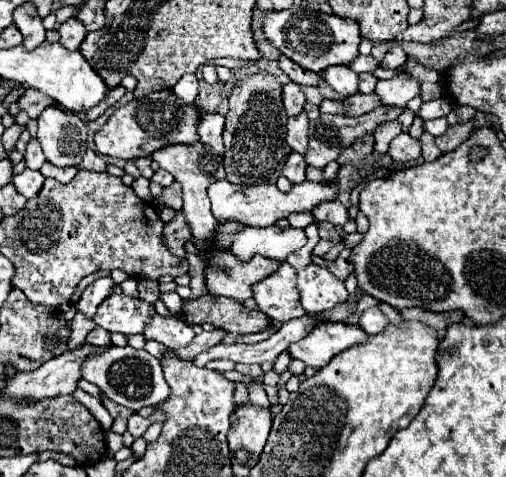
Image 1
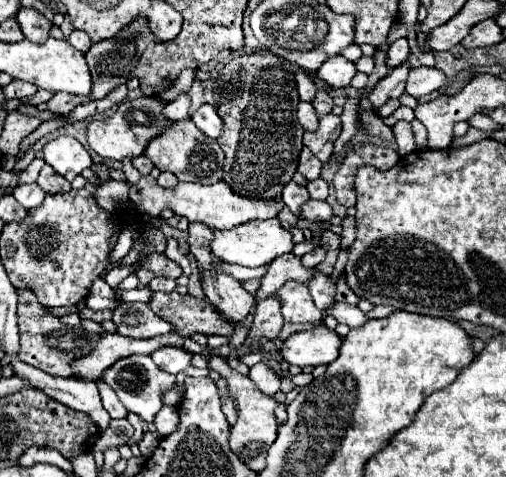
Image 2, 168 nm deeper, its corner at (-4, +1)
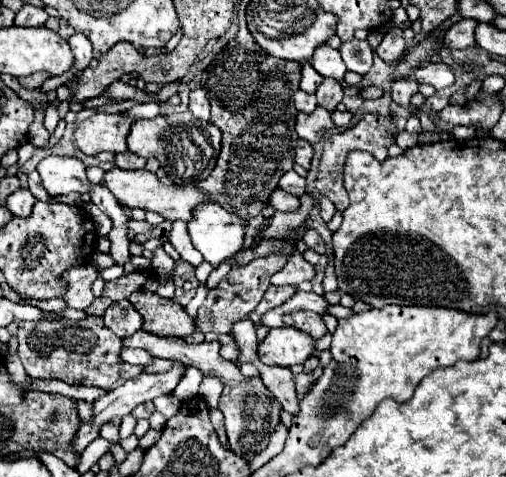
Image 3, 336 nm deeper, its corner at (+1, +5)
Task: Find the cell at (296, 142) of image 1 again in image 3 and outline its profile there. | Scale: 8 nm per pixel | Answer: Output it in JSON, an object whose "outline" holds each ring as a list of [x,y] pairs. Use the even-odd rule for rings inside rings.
{"outline":[[[297,91],[295,97],[293,97],[293,101],[295,101],[297,111],[303,111],[303,113],[313,113],[315,107],[317,107],[315,95],[307,95],[307,93],[303,93],[303,91]]]}

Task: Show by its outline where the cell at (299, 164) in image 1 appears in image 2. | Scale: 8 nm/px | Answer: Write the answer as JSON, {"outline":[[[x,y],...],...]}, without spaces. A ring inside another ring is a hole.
{"outline":[[[302,149],[302,153],[300,153],[300,163],[298,163],[298,171],[308,179],[308,181],[312,181],[312,179],[318,179],[320,177],[320,167],[322,167],[322,163],[318,161],[318,157],[314,157],[312,153],[310,153],[310,149]]]}

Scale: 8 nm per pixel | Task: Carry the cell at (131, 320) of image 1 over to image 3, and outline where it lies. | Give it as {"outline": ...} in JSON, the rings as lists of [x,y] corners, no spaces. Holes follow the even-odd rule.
{"outline":[[[91,263],[81,265],[77,269],[69,269],[69,273],[65,273],[65,281],[69,281],[69,289],[67,289],[63,299],[67,301],[69,307],[87,309],[95,301],[91,285],[93,285],[97,275],[99,273]]]}

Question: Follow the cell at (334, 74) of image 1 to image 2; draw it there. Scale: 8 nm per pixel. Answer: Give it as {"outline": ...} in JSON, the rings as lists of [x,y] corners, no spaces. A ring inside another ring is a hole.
{"outline":[[[330,57],[330,61],[322,63],[322,69],[316,73],[322,81],[326,81],[330,87],[348,87],[352,77],[356,75],[356,67],[346,57]]]}

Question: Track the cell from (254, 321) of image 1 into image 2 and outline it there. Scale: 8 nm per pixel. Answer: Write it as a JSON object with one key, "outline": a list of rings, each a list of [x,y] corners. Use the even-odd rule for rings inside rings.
{"outline":[[[154,291],[148,305],[158,317],[174,325],[174,333],[184,337],[192,337],[194,333],[232,335],[236,329],[234,325],[224,321],[206,299],[198,301],[196,297],[180,295],[176,291],[172,293]]]}

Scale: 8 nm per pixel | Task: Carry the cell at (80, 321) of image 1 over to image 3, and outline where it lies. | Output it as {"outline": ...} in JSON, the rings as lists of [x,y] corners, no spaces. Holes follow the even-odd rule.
{"outline":[[[97,297],[97,299],[93,301],[93,305],[89,305],[89,307],[85,309],[85,313],[87,313],[87,315],[103,315],[105,309],[107,309],[111,303],[113,303],[113,301],[109,301],[109,299],[105,299],[105,297]]]}

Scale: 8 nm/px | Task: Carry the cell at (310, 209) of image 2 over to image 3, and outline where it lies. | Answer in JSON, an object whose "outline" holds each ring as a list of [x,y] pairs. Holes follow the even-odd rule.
{"outline":[[[277,189],[277,191],[273,193],[273,197],[269,197],[269,203],[271,203],[271,207],[275,207],[277,211],[297,211],[297,209],[301,207],[299,197],[289,195],[289,193],[285,193],[283,189]]]}

